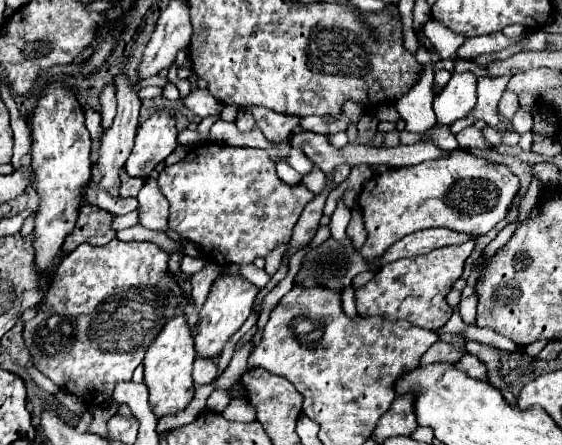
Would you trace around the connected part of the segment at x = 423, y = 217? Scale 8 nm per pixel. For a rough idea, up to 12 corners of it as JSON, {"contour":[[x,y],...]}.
{"contour":[[466,150],[374,174],[358,196],[374,260],[424,228],[482,236],[518,178]]}

